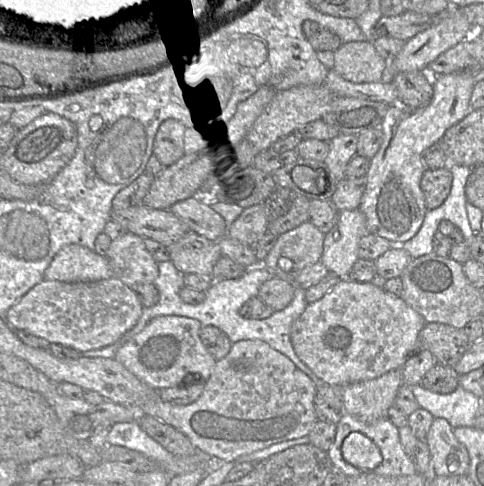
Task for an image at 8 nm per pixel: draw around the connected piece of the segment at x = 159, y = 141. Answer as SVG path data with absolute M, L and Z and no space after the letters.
M167 119L158 128L154 139L153 155L164 167L182 158L185 147L186 127L174 119Z

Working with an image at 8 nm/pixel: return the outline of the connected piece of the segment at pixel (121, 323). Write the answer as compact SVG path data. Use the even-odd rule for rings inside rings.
M115 276L94 282L61 282L43 279L8 310L6 322L14 330L25 330L49 343L85 352L116 343L136 325L142 310L143 305L137 294Z

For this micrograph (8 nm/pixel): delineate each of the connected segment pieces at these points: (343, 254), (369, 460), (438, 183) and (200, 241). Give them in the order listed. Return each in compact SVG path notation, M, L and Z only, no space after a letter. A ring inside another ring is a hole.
M359 209L339 210L333 228L325 234L321 263L329 273L347 278L359 259L358 245L367 234L365 214Z
M361 432L350 433L342 444L343 458L360 470L374 470L381 462L378 446Z
M448 167L438 169L427 168L421 179L421 188L428 209L443 204L452 187L452 173Z
M189 230L168 247L171 261L184 274L212 278L215 263L221 257L217 242Z

